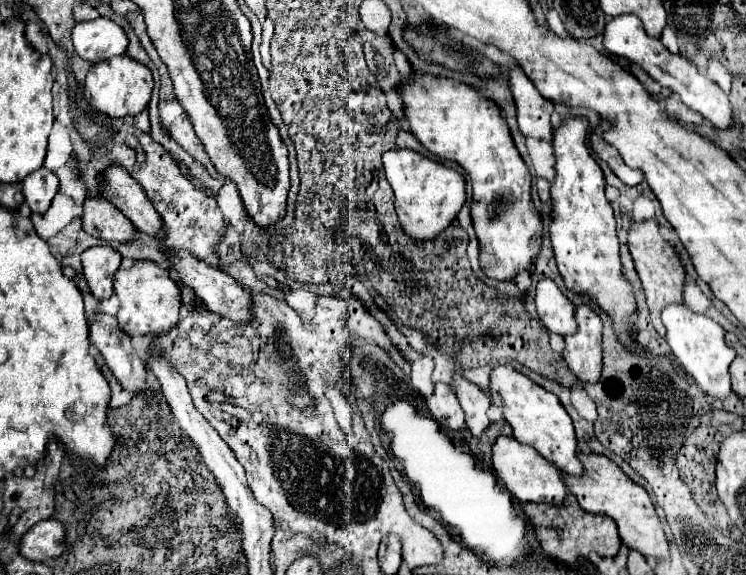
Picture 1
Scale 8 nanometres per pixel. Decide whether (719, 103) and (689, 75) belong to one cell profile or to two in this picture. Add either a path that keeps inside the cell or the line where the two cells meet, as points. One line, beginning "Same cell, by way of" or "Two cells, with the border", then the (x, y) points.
Same cell, by way of (704, 90)

